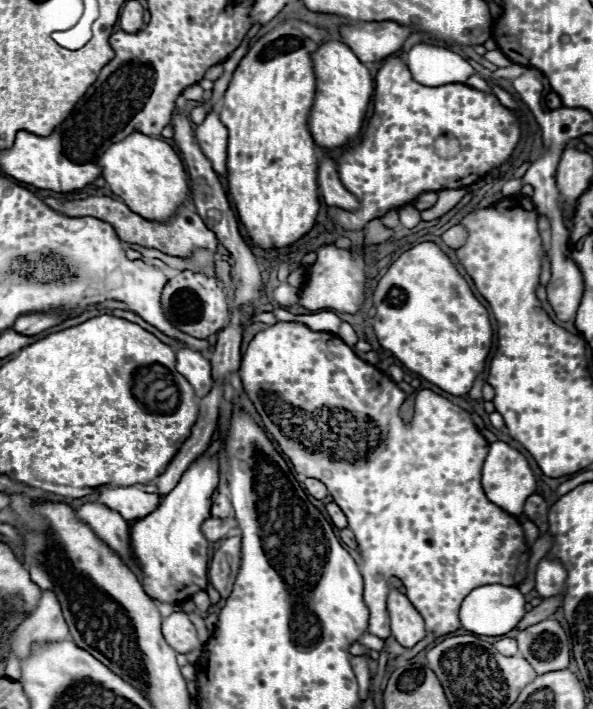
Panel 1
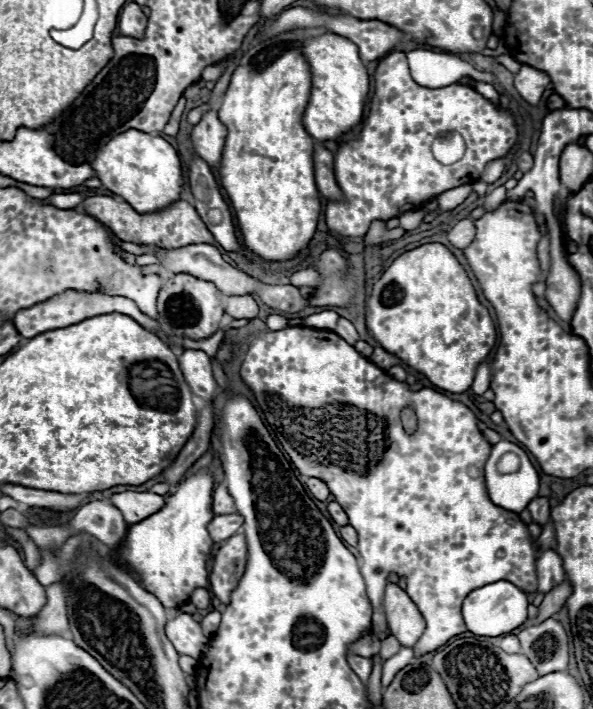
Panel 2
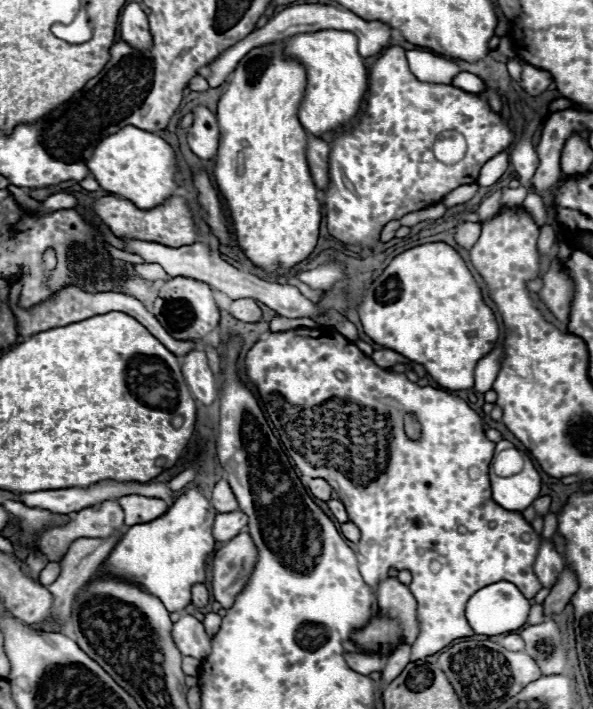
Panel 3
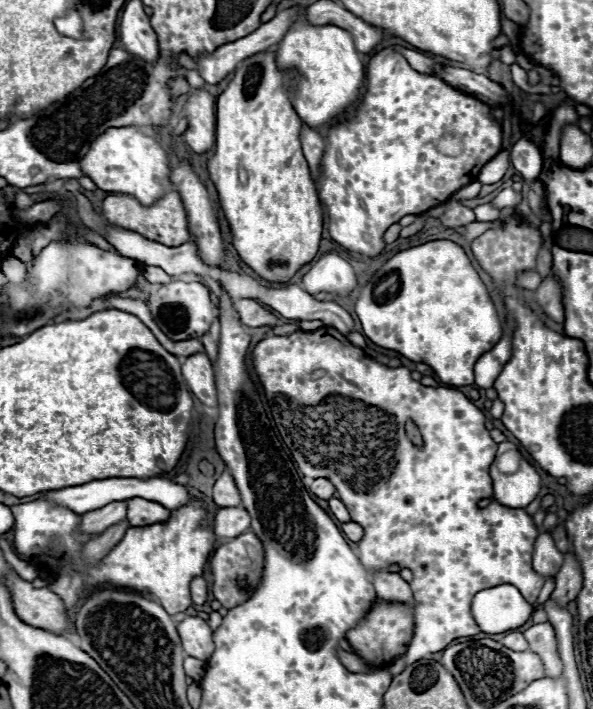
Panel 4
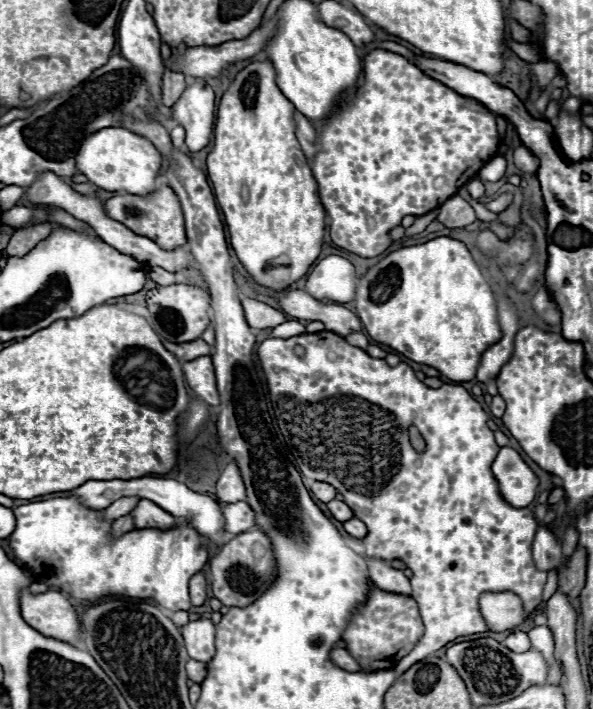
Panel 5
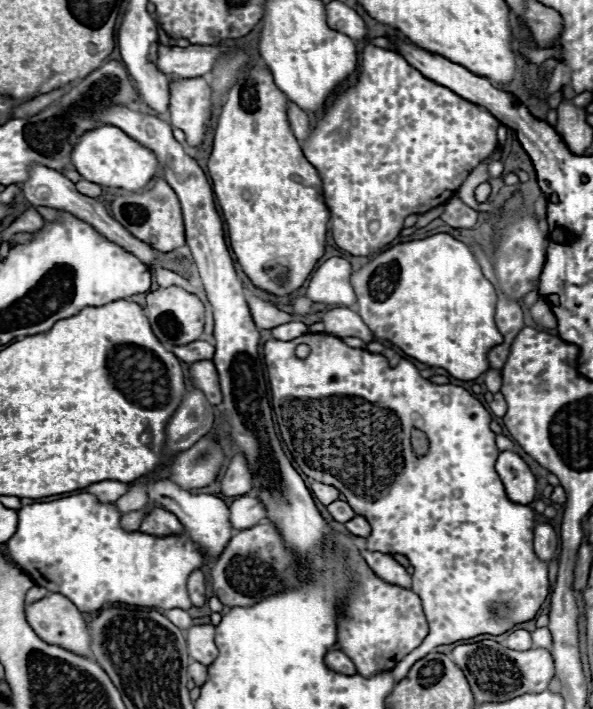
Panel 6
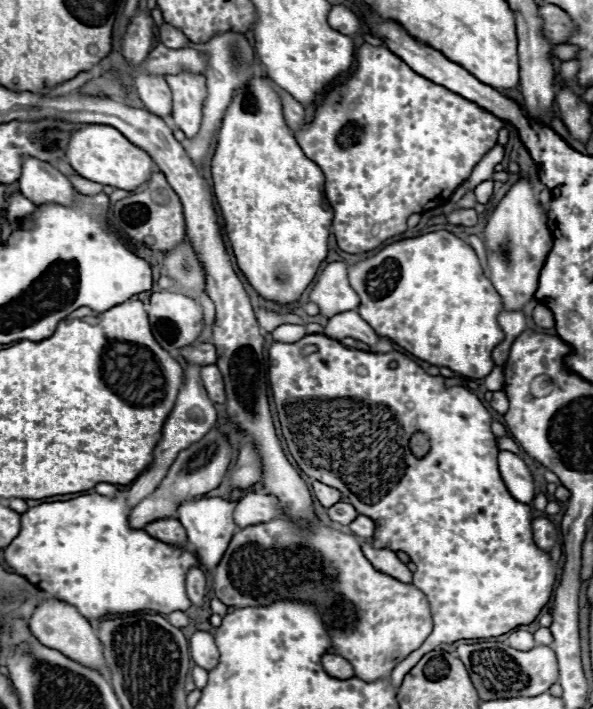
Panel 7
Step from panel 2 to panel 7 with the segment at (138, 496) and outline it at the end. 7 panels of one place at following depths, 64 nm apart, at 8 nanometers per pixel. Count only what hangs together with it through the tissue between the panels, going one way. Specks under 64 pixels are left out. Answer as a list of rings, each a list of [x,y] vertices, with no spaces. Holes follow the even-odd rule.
[[[160,518],[154,520],[150,524],[144,526],[144,530],[168,544],[176,544],[176,546],[186,546],[186,530],[180,526],[180,522],[176,518]]]

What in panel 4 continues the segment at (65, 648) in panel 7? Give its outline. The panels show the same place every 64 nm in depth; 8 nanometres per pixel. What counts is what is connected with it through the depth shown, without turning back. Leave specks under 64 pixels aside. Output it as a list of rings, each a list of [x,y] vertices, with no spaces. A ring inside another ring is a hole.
[[[10,570],[2,582],[8,588],[14,612],[22,622],[54,634],[68,632],[66,608],[52,590],[34,588],[32,582],[22,580],[14,570]]]

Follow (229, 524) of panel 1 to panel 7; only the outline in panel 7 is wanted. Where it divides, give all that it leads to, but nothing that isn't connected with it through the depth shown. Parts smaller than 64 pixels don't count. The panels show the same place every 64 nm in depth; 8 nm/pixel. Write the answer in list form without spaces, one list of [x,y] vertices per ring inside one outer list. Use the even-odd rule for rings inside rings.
[[[246,494],[236,502],[234,508],[234,522],[238,528],[254,526],[256,522],[268,522],[280,516],[278,500],[266,494]]]

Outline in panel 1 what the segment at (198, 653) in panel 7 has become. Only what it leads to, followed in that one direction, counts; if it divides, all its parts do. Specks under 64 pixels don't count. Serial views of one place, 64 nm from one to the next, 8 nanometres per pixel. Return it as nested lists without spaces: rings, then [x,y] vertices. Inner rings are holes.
[[[174,612],[162,620],[162,634],[166,642],[180,654],[200,648],[202,642],[196,636],[194,624],[188,620],[186,612]]]

